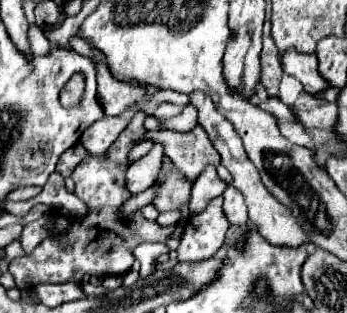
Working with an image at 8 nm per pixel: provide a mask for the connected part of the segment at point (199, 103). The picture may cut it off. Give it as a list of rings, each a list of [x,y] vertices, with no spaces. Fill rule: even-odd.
[[[190,93],[190,103],[194,103],[198,107],[198,123],[206,129],[206,133],[210,135],[214,147],[218,149],[218,153],[222,155],[222,165],[232,173],[232,185],[244,195],[246,199],[246,205],[248,205],[248,221],[252,227],[256,227],[260,231],[260,235],[264,235],[270,243],[276,243],[276,245],[290,245],[290,247],[298,247],[302,243],[310,243],[310,239],[306,237],[306,233],[298,227],[298,221],[294,219],[294,215],[290,213],[288,207],[284,207],[282,203],[278,203],[268,191],[266,187],[262,185],[260,181],[260,175],[256,171],[256,167],[250,163],[250,159],[246,157],[244,153],[244,147],[242,147],[242,139],[238,137],[238,133],[234,131],[234,127],[230,125],[228,119],[224,119],[214,103],[206,97],[206,95],[200,95],[200,93]]]

